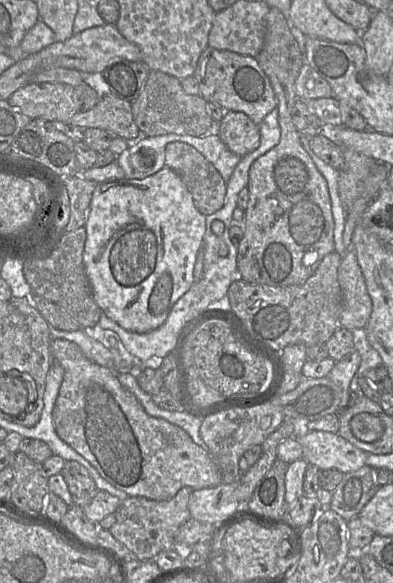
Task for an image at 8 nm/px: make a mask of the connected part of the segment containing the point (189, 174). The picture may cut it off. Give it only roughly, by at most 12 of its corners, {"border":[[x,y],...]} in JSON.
{"border":[[167,144],[165,166],[200,213],[223,207],[227,184],[193,146]]}

